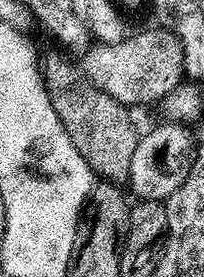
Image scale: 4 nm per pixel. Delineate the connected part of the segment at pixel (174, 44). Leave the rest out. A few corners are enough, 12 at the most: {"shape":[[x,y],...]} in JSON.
{"shape":[[171,30],[89,45],[88,82],[129,108],[181,85]]}

